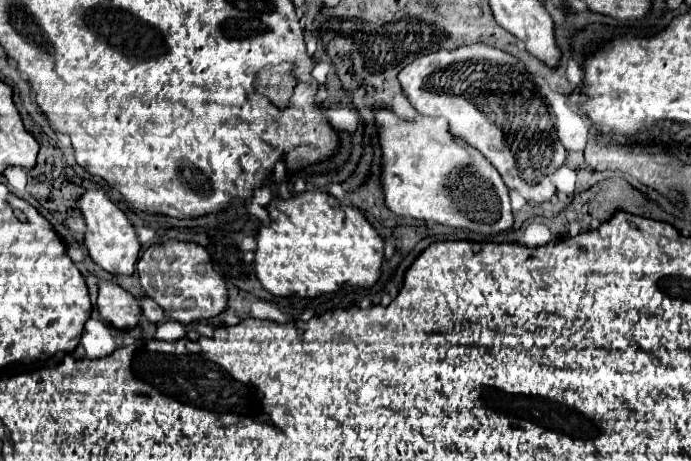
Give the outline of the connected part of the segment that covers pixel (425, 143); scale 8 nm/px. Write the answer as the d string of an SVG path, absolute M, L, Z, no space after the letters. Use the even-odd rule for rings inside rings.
M374 111L374 121L382 149L380 189L392 213L482 235L496 235L512 227L506 183L478 149L450 135L446 119L424 115L400 119L392 111Z

